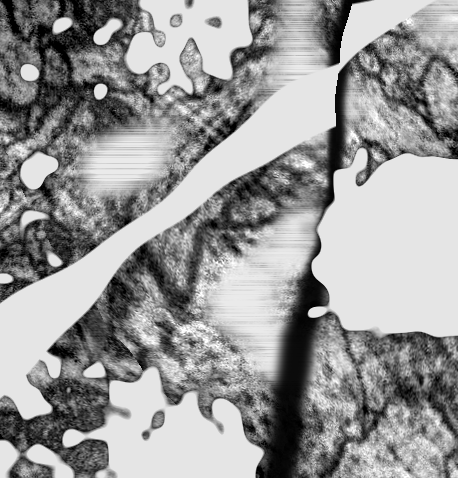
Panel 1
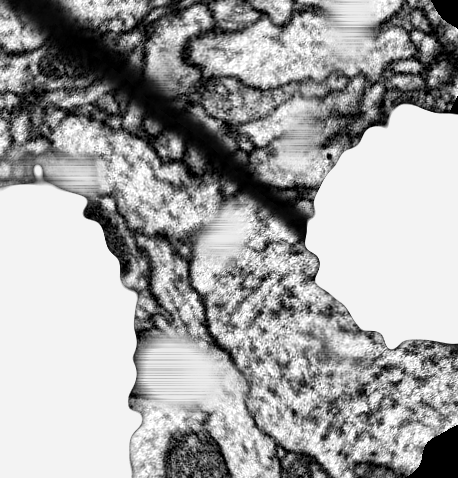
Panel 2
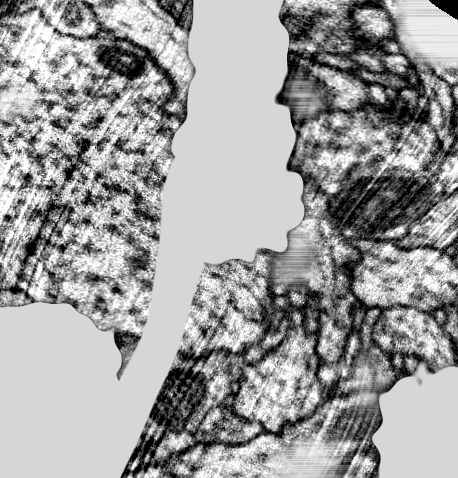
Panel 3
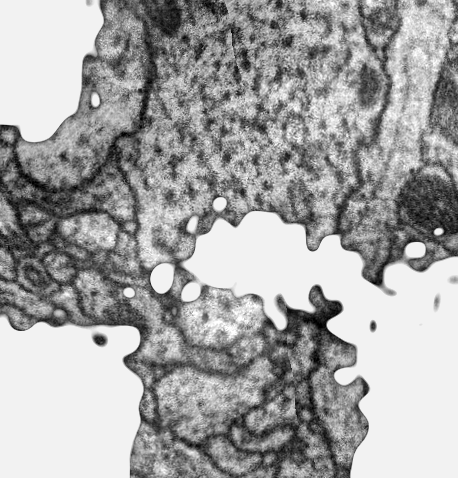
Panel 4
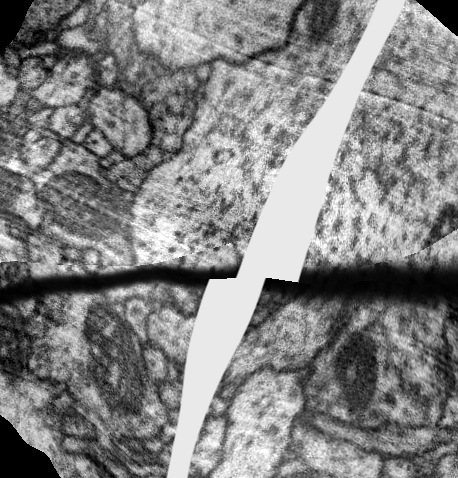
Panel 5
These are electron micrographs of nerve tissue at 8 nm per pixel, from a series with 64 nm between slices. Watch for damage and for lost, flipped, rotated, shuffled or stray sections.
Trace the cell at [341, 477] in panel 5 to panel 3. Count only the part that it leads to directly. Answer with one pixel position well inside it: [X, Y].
[436, 225]

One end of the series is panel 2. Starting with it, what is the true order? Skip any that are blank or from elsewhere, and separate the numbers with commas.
2, 4, 3, 1, 5

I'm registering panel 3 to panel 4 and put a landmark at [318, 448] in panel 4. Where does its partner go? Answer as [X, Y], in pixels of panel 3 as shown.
[408, 318]

